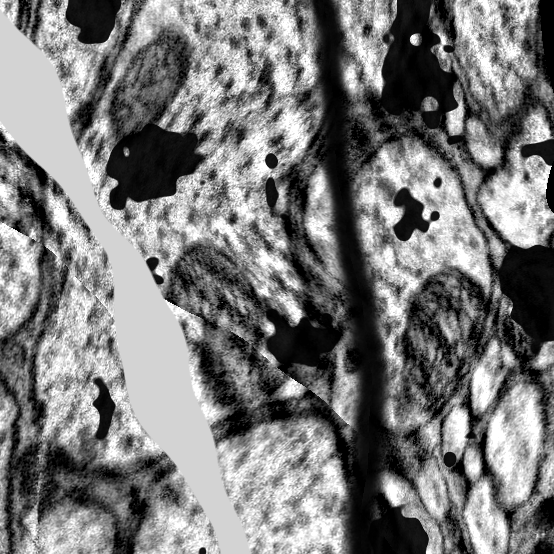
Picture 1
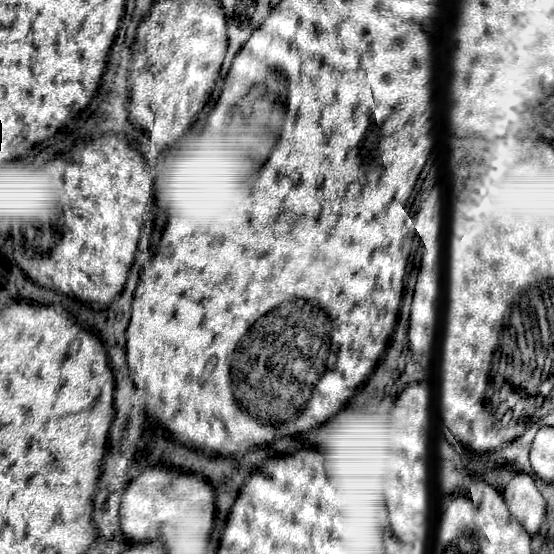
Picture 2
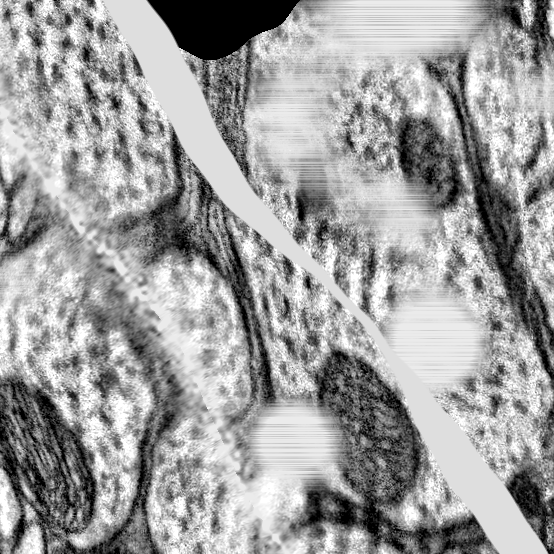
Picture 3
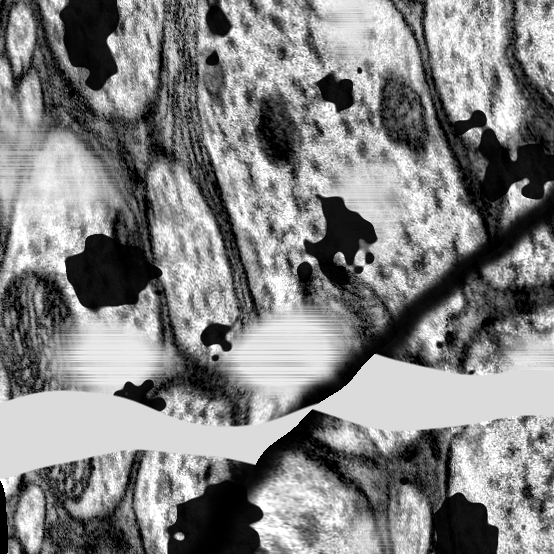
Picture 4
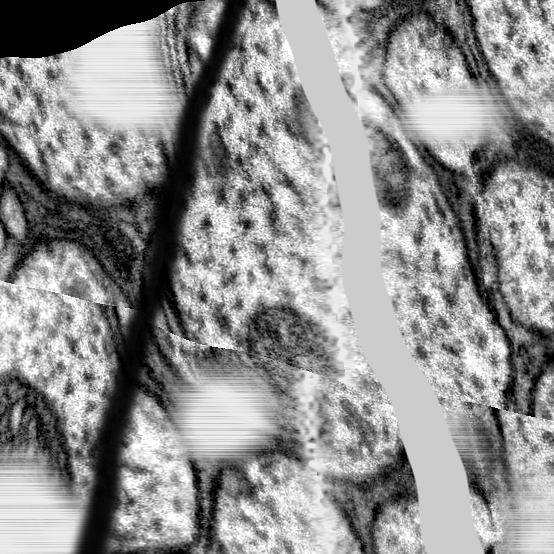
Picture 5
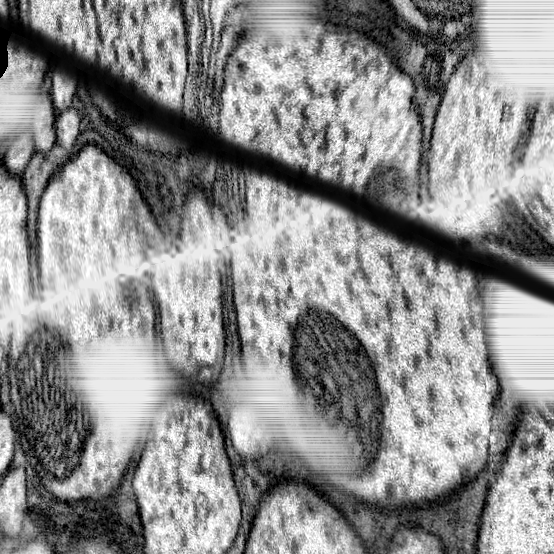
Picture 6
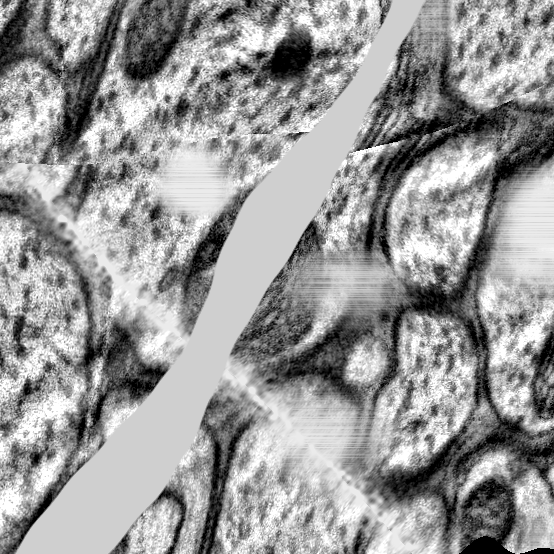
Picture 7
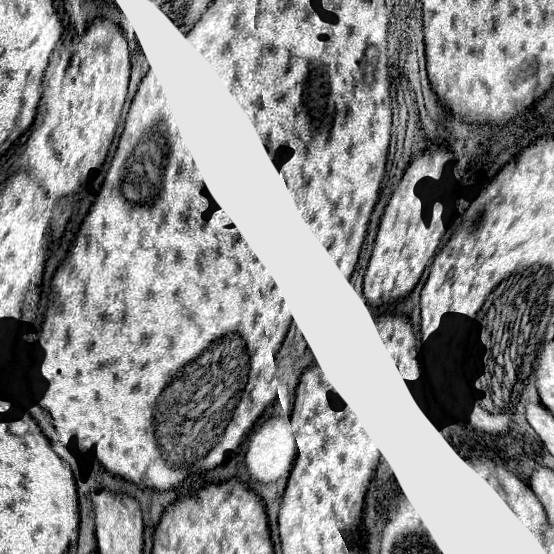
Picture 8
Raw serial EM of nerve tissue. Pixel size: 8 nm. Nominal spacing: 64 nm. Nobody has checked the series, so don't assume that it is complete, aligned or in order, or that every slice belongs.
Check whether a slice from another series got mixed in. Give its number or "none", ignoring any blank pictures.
none

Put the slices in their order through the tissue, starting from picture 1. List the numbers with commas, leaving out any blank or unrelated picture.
1, 5, 2, 7, 3, 8, 4, 6

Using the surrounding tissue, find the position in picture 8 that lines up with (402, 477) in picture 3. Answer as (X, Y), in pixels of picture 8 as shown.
(165, 436)

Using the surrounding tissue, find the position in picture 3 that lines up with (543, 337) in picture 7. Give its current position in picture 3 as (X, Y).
(82, 433)

